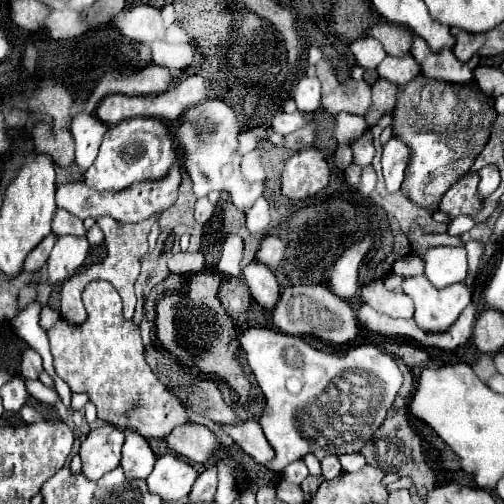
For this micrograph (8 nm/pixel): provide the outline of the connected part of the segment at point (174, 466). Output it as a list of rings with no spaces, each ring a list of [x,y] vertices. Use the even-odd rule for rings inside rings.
[[[166,453],[158,457],[154,471],[148,475],[148,491],[160,495],[168,503],[176,503],[186,497],[196,481],[198,473],[182,457]]]

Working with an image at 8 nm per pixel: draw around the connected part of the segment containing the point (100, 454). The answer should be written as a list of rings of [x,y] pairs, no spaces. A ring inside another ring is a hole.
[[[104,425],[92,429],[80,445],[82,473],[88,475],[88,479],[100,479],[104,473],[118,467],[122,443],[124,433],[118,427]]]

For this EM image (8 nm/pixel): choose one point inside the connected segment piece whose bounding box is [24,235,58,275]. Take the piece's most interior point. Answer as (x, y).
(39, 256)

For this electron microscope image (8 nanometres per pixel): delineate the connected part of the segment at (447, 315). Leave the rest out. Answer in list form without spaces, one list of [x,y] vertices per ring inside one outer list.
[[[424,275],[406,277],[402,289],[414,299],[416,323],[432,333],[446,331],[472,299],[466,283],[452,283],[436,289]]]

